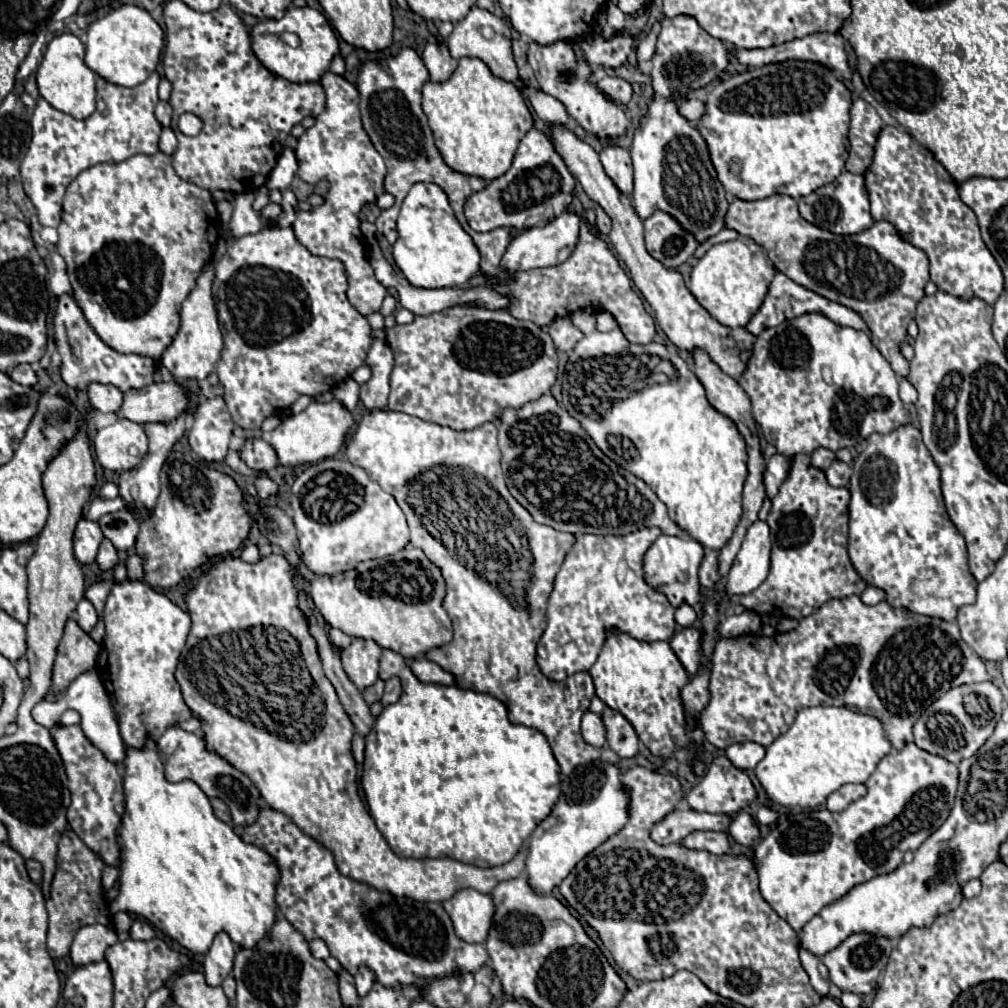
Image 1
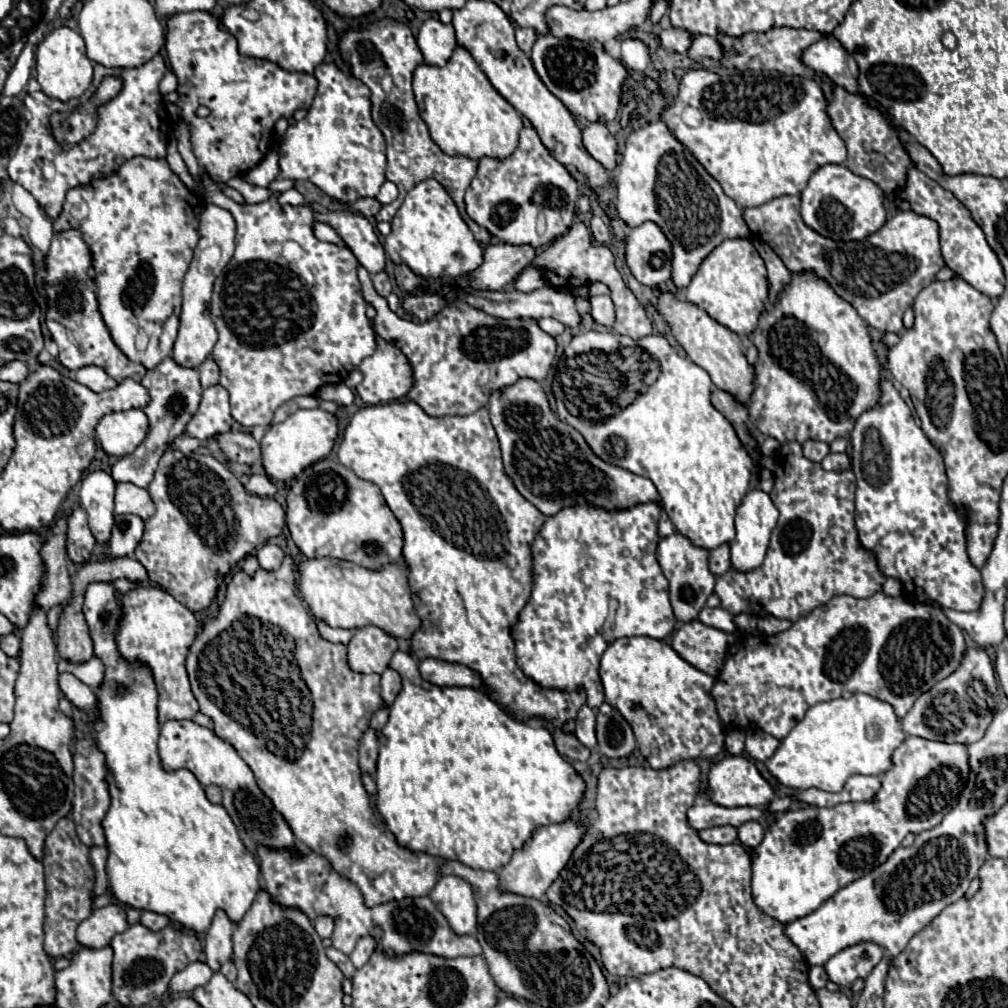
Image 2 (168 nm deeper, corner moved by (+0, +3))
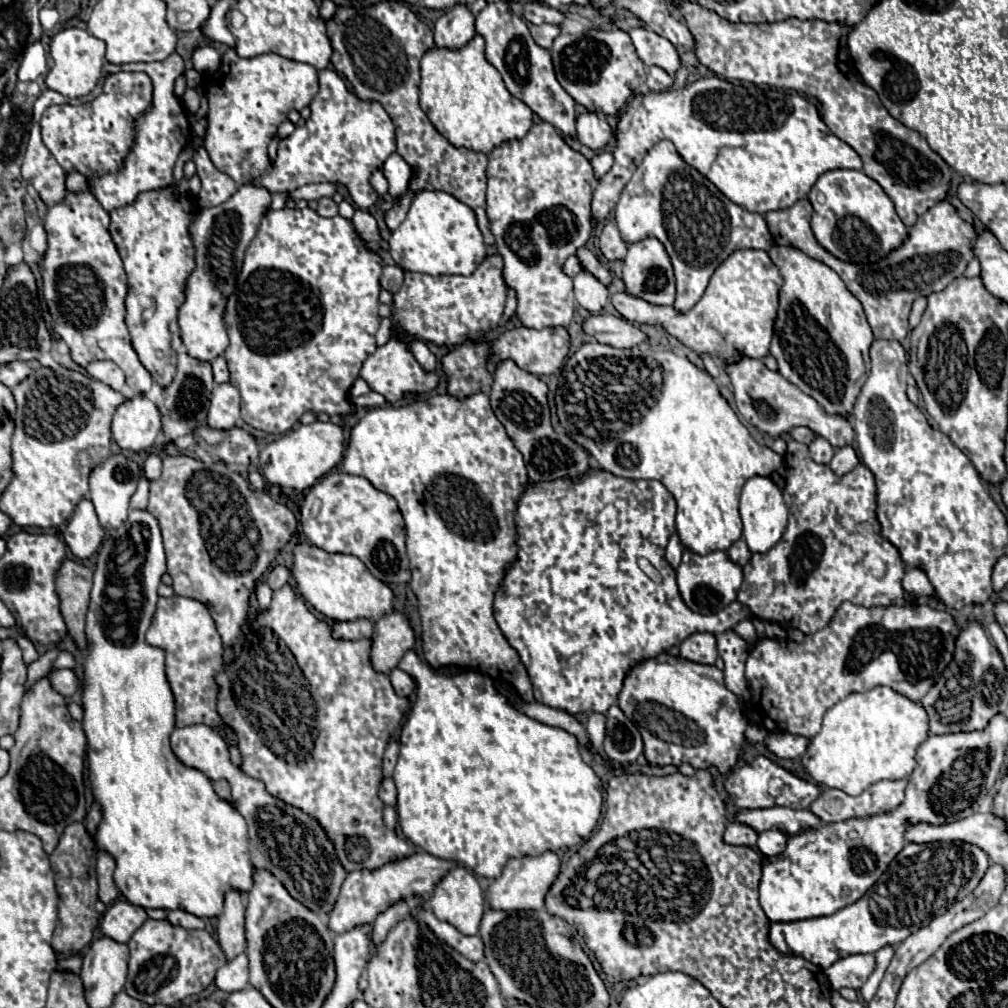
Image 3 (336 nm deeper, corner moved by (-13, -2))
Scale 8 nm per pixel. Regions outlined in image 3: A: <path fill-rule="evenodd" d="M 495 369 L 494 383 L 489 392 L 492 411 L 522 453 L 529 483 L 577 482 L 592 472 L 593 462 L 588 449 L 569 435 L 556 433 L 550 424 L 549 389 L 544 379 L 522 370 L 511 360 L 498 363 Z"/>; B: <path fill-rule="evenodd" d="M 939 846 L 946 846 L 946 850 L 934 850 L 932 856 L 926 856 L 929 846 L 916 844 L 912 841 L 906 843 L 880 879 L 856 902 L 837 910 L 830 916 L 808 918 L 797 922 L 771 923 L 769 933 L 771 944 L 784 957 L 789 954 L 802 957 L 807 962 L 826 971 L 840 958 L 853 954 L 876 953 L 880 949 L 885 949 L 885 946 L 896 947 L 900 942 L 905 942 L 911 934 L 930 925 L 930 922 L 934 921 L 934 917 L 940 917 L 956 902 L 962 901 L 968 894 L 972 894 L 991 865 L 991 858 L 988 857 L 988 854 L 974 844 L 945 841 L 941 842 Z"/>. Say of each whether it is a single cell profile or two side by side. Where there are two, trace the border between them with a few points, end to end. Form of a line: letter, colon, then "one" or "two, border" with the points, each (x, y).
A: one
B: one

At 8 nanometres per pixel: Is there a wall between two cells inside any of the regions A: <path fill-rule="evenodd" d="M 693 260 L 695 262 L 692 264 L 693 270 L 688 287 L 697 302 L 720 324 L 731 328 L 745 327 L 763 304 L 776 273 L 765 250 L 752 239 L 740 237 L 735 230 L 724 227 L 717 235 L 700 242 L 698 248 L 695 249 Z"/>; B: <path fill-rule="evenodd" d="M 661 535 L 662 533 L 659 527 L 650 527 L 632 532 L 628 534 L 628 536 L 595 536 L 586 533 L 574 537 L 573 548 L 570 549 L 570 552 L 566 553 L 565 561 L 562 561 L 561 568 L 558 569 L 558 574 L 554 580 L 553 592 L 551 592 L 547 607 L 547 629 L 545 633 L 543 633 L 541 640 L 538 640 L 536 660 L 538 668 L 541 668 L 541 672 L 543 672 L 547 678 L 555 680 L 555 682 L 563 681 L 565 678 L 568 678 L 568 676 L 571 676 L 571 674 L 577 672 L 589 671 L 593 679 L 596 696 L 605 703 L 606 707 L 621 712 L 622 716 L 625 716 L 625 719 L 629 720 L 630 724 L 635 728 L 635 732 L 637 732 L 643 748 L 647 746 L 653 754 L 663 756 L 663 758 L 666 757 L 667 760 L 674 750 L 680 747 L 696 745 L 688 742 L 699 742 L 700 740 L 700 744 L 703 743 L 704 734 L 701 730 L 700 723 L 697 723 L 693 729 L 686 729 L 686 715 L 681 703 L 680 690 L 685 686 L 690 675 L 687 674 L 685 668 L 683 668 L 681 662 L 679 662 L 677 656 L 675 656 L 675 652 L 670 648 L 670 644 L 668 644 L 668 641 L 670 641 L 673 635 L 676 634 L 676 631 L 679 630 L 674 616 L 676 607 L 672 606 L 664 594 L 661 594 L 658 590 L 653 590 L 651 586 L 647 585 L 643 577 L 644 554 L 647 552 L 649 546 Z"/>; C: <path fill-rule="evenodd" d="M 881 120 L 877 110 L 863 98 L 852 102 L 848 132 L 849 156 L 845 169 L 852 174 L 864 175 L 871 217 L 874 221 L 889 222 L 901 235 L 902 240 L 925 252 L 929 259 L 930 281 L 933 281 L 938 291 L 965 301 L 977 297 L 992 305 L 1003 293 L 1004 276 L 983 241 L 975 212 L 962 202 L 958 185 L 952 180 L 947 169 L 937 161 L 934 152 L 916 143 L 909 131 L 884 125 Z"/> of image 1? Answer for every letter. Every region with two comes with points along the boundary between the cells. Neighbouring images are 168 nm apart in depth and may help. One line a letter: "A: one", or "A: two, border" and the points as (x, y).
A: two, border (739, 236), (715, 243), (700, 258), (695, 260)
B: two, border (667, 642), (645, 641), (635, 638), (627, 631), (613, 629), (604, 638), (589, 671)
C: two, border (883, 124), (875, 137), (871, 161), (864, 175)

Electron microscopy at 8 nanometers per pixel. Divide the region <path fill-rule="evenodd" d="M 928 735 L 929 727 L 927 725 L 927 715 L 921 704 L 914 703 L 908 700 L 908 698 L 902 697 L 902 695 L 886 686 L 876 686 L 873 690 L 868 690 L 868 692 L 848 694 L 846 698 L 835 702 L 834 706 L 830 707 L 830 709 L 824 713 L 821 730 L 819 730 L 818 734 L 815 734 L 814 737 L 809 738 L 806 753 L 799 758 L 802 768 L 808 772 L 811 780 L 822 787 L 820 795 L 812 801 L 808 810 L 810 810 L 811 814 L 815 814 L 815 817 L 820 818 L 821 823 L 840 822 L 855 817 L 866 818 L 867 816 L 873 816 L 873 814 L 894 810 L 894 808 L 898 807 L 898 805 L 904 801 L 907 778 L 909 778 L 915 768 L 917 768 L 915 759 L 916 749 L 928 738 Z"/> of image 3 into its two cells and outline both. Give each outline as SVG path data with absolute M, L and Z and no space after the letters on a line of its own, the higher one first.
M876 686L835 702L824 713L821 730L809 738L806 753L799 761L811 780L822 788L859 796L875 782L909 778L917 768L916 749L928 735L927 715L921 704L886 686Z
M907 779L881 780L866 788L859 796L849 796L842 790L823 787L820 795L812 801L808 810L811 814L815 814L815 817L820 818L821 823L840 822L855 817L866 818L898 807L904 801L906 785Z

